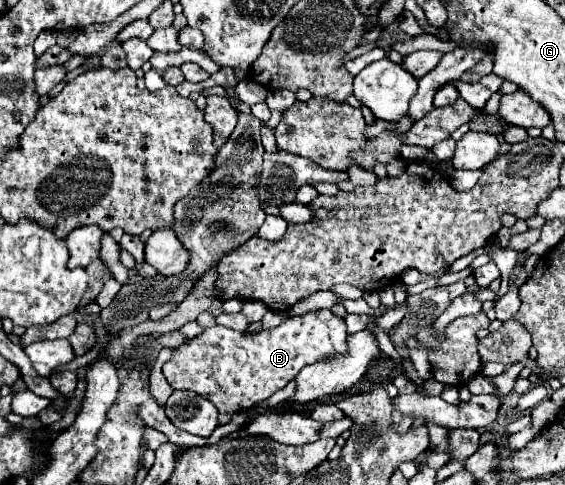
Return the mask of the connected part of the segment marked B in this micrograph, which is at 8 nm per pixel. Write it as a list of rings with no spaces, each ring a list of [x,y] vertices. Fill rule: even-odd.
[[[313,310],[291,316],[277,328],[263,330],[257,336],[213,326],[193,338],[191,344],[179,346],[173,358],[163,364],[163,376],[175,390],[185,388],[209,398],[221,414],[241,412],[241,408],[247,410],[257,402],[265,402],[295,378],[303,366],[337,352],[347,352],[345,338],[345,322],[331,310]]]

